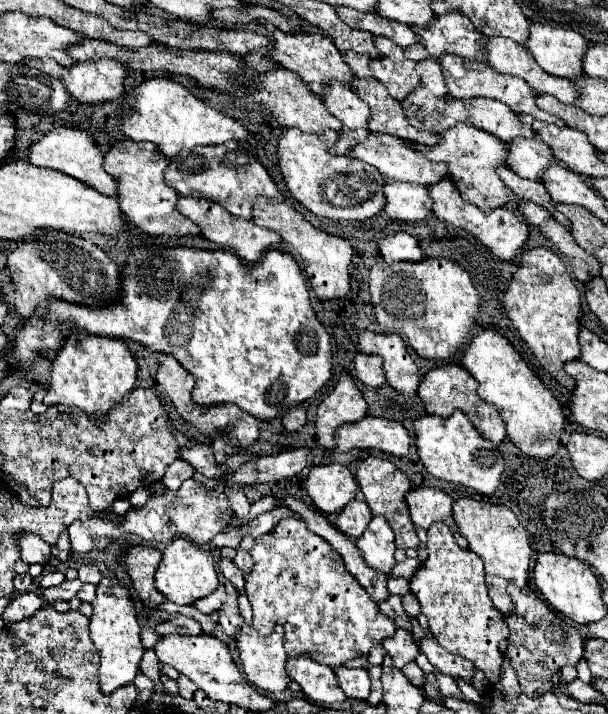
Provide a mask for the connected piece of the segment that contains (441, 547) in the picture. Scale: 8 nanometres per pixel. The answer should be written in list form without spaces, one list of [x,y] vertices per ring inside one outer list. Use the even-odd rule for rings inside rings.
[[[437,522],[427,530],[427,552],[427,560],[419,564],[409,584],[421,604],[421,612],[429,620],[429,630],[447,652],[465,656],[487,676],[491,684],[497,684],[497,680],[501,680],[503,660],[497,646],[509,632],[503,614],[493,606],[487,594],[481,558],[471,550],[459,548],[449,526],[443,522]]]

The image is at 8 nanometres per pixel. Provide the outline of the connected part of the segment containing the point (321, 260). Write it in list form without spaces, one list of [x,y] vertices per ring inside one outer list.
[[[257,196],[255,204],[253,204],[251,220],[261,228],[277,232],[283,242],[291,244],[299,252],[299,256],[303,260],[303,270],[307,272],[307,278],[309,278],[317,298],[337,300],[337,298],[345,298],[349,294],[349,290],[351,290],[349,268],[351,268],[351,256],[353,256],[353,248],[351,248],[349,240],[321,232],[319,228],[311,226],[295,208],[287,206],[285,202],[269,200],[265,196]]]

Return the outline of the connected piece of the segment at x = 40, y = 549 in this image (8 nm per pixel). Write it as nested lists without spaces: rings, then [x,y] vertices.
[[[19,532],[17,534],[17,546],[21,548],[21,560],[27,564],[49,564],[51,546],[41,540],[39,536],[33,536],[31,532]]]

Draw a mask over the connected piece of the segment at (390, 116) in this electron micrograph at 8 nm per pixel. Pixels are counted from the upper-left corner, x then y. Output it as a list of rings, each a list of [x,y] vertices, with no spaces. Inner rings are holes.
[[[345,52],[345,54],[343,54],[343,60],[349,64],[349,68],[351,68],[351,72],[353,72],[353,84],[351,84],[349,88],[353,88],[353,92],[355,92],[361,100],[365,100],[365,102],[369,104],[369,110],[371,110],[369,130],[371,130],[371,132],[383,132],[383,134],[391,134],[391,136],[397,136],[397,138],[403,138],[403,140],[417,142],[417,144],[427,144],[427,146],[437,144],[437,136],[435,136],[435,134],[431,134],[431,132],[421,132],[421,130],[413,128],[413,126],[407,122],[403,110],[401,110],[399,100],[391,98],[381,82],[377,82],[375,78],[367,78],[367,80],[365,80],[365,72],[369,72],[369,60],[371,60],[369,56],[365,56],[365,54],[361,56],[361,54],[355,54],[355,52]]]

